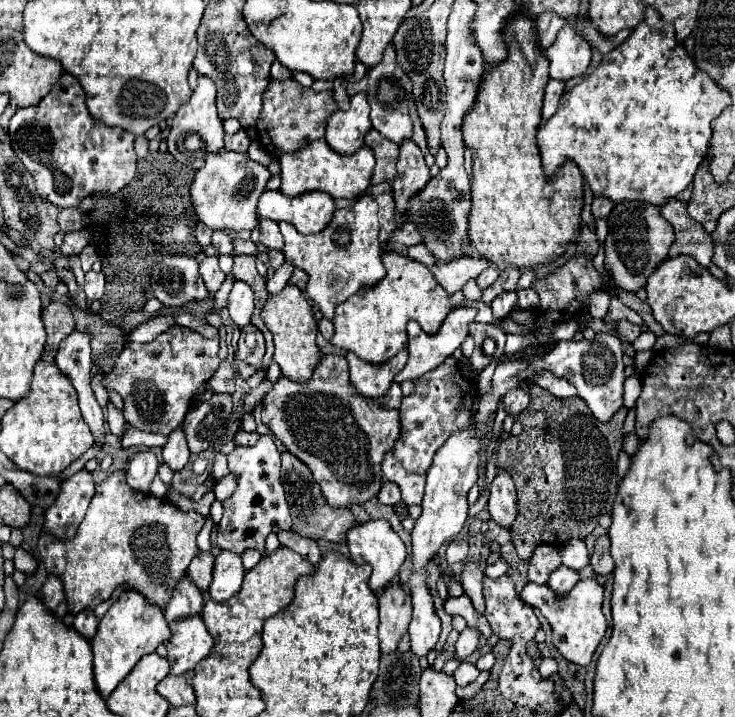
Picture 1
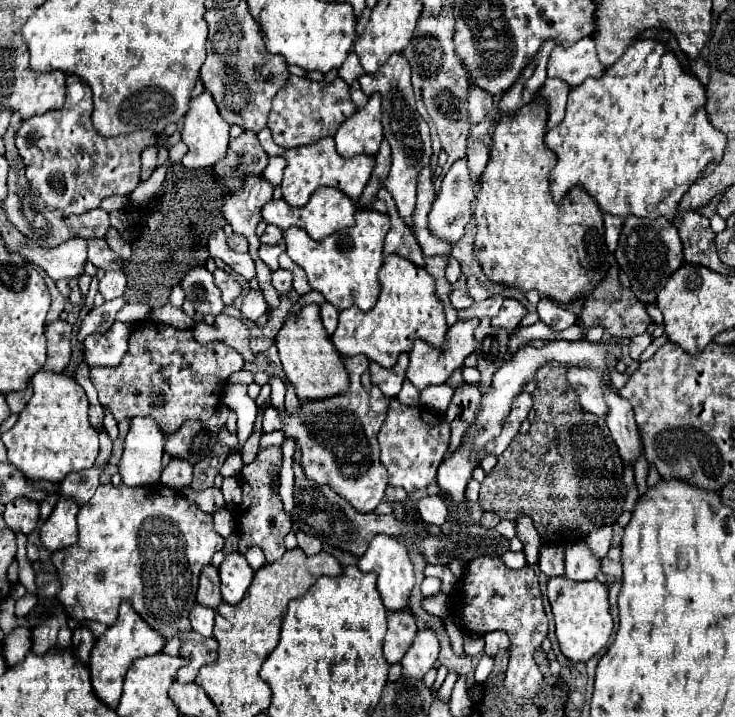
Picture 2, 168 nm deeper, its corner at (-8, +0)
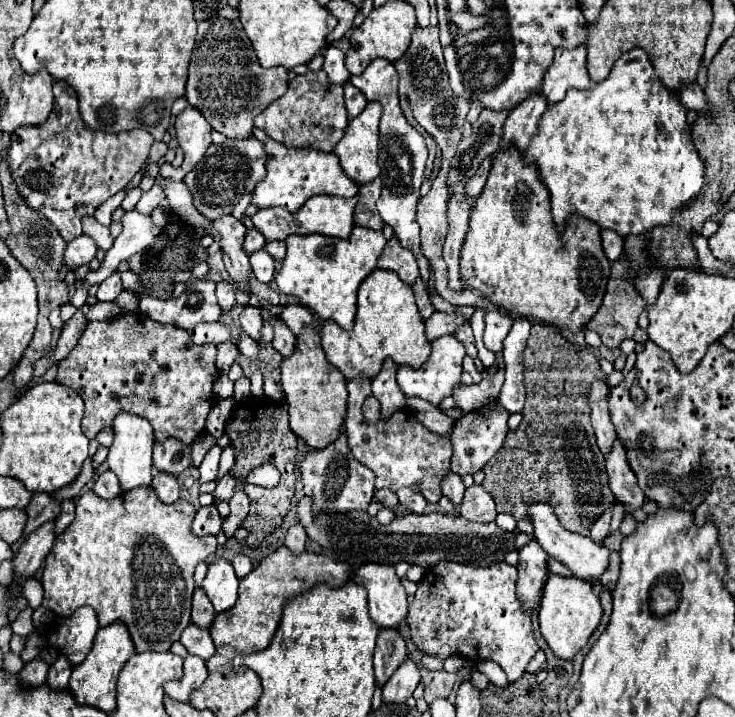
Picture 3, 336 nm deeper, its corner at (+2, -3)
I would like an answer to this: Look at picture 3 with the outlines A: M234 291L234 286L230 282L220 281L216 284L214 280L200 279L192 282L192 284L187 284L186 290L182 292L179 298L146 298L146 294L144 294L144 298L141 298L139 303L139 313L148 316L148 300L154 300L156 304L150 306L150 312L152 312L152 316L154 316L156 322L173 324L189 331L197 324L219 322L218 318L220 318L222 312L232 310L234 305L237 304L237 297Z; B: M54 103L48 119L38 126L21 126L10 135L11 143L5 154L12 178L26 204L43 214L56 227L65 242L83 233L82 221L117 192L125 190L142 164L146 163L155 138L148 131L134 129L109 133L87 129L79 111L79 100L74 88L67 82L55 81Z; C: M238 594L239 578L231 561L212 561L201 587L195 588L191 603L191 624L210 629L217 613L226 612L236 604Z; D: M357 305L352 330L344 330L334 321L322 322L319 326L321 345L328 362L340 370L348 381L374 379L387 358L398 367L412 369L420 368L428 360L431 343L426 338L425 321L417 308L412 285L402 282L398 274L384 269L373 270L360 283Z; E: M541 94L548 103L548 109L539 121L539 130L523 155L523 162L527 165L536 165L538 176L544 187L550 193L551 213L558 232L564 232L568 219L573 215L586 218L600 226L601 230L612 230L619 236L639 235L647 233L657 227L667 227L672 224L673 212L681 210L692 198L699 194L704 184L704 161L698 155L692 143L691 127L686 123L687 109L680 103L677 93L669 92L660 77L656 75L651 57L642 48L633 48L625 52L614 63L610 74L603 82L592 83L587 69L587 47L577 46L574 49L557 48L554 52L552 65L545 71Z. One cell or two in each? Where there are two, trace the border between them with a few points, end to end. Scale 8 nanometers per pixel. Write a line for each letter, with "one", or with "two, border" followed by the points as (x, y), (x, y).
A: two, border (217, 284), (214, 293), (217, 304), (223, 310)
B: one
C: two, border (200, 587), (209, 599), (217, 612)
D: one
E: two, border (593, 84), (586, 89), (569, 88), (564, 97), (556, 103), (549, 105)

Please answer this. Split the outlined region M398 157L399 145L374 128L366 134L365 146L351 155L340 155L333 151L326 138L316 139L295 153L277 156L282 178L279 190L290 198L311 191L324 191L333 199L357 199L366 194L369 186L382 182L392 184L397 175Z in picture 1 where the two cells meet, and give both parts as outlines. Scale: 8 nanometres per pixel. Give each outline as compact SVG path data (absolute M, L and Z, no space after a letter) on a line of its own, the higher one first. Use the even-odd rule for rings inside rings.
M373 128L365 136L365 147L374 153L375 167L371 172L370 186L386 182L392 184L397 175L399 145Z
M326 138L307 143L295 153L277 156L277 161L282 178L279 190L290 198L311 191L324 191L333 199L357 199L369 189L371 172L375 167L374 153L369 147L364 146L351 155L340 155L331 149Z

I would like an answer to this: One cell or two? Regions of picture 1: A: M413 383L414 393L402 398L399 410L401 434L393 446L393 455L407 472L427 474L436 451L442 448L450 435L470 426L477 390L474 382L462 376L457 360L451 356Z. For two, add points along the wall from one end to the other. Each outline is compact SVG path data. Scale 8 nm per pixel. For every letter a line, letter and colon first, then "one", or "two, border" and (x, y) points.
A: one

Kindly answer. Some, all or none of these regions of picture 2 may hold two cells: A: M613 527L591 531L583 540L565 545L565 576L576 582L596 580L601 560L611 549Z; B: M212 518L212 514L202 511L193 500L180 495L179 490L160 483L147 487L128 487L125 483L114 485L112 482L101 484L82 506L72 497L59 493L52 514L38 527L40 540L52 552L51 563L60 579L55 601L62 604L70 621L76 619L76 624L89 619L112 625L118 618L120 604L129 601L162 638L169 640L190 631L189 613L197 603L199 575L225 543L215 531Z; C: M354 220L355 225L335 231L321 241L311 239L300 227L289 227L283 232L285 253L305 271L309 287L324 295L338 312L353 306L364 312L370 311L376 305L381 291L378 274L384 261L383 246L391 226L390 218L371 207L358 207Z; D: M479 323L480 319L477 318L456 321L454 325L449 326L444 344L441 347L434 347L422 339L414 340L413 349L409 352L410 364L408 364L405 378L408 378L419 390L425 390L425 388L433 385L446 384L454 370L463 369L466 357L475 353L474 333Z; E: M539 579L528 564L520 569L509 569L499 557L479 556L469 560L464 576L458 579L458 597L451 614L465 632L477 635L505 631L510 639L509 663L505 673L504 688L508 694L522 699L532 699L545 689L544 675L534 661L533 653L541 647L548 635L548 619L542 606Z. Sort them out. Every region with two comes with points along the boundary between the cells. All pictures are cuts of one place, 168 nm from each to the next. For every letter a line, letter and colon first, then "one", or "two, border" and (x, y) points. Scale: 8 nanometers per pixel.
A: two, border (583, 540), (582, 542), (600, 560)
B: two, border (80, 506), (76, 518), (77, 538), (69, 546), (58, 548), (52, 552)
C: one
D: one
E: one

